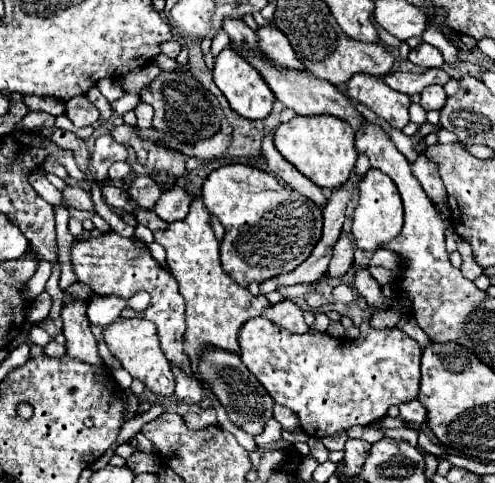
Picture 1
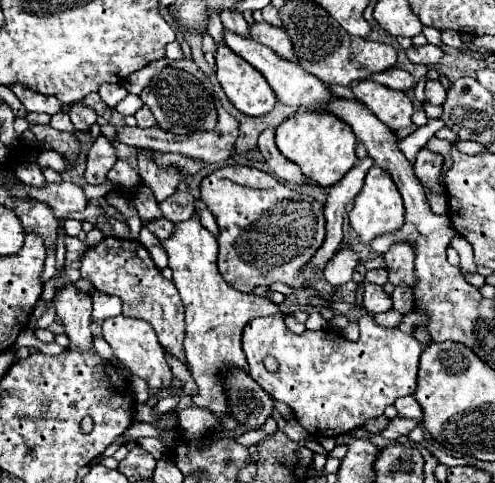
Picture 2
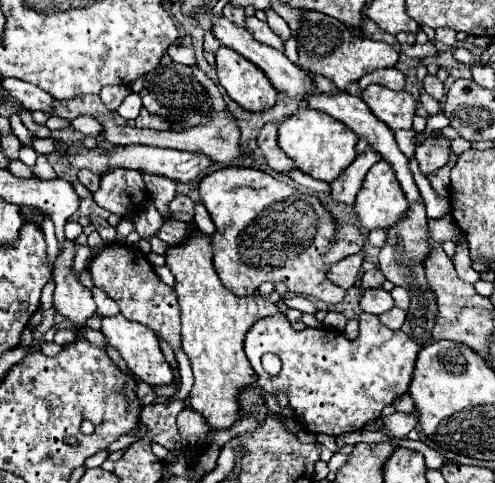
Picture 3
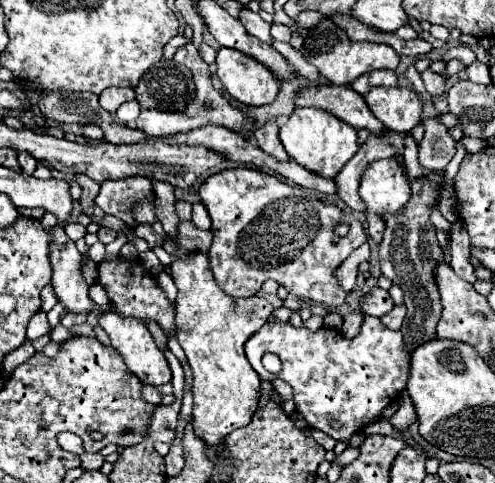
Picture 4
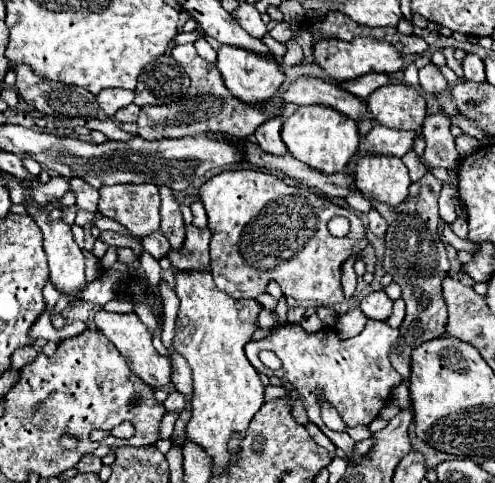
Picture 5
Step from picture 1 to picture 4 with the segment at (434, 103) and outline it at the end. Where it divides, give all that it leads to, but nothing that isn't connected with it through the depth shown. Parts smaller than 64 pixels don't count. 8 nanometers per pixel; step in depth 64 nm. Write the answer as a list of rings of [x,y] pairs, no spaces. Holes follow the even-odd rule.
[[[426,68],[420,76],[422,76],[424,86],[426,86],[426,92],[428,92],[430,96],[440,96],[440,94],[444,94],[444,90],[446,90],[446,78],[444,78],[442,74],[436,74],[436,72],[432,72],[430,68]]]

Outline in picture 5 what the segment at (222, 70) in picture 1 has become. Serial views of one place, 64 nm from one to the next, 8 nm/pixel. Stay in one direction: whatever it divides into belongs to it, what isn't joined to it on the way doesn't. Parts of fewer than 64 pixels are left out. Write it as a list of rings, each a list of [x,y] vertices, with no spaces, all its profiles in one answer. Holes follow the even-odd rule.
[[[220,46],[218,70],[220,70],[230,94],[246,104],[262,104],[262,102],[272,100],[274,94],[280,90],[280,84],[284,82],[284,72],[282,72],[278,60],[264,60],[262,56],[256,56],[254,52],[246,52],[244,48],[236,50],[232,46]]]

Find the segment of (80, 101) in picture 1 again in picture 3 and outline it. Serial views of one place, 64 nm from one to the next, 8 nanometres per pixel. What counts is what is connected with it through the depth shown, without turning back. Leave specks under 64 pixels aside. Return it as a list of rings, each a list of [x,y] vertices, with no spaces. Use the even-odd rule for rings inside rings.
[[[78,116],[72,120],[72,126],[82,132],[84,136],[100,136],[102,134],[102,126],[98,120],[94,120],[92,116]]]

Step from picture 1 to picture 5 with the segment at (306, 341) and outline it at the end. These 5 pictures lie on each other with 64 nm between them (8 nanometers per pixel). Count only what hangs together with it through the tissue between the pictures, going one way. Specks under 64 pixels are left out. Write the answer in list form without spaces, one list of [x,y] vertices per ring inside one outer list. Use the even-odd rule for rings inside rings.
[[[368,320],[366,328],[358,336],[348,338],[348,340],[338,338],[338,334],[330,328],[320,330],[316,334],[308,334],[300,324],[286,324],[286,326],[276,328],[264,340],[248,342],[246,356],[258,372],[262,372],[266,376],[278,374],[280,378],[290,380],[290,384],[304,396],[304,408],[308,412],[310,422],[314,422],[330,438],[330,442],[336,448],[344,450],[348,464],[360,464],[366,456],[354,454],[354,440],[348,436],[348,432],[334,432],[334,430],[326,428],[326,424],[322,422],[316,388],[320,388],[324,392],[324,396],[328,398],[328,402],[332,402],[336,406],[338,414],[342,416],[342,420],[348,428],[358,426],[358,424],[370,424],[378,416],[380,408],[388,402],[392,386],[402,382],[402,378],[398,376],[398,372],[392,368],[392,364],[388,360],[390,346],[392,346],[392,342],[396,342],[396,338],[398,338],[398,330],[390,328],[386,322],[378,322],[378,320]],[[262,350],[272,350],[282,360],[282,368],[278,372],[264,368],[264,364],[258,358],[258,352],[262,352]]]

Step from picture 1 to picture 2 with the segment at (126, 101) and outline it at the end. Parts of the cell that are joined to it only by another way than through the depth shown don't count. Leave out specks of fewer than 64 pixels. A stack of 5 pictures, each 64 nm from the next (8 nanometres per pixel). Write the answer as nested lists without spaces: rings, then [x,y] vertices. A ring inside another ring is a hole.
[[[128,94],[128,96],[126,96],[126,98],[116,106],[116,110],[118,110],[122,116],[134,116],[134,114],[138,112],[140,106],[144,106],[142,100],[140,100],[140,96]]]

